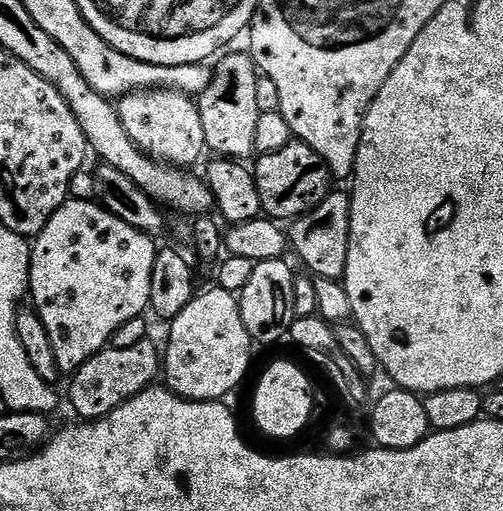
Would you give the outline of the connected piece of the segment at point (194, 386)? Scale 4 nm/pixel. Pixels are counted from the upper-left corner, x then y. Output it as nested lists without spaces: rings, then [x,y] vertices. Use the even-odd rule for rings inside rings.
[[[211,286],[211,291],[195,294],[194,300],[174,319],[169,320],[170,340],[164,343],[164,383],[183,399],[199,401],[222,401],[229,391],[234,391],[242,383],[246,370],[250,367],[250,347],[252,340],[241,317],[239,296],[223,287]]]

